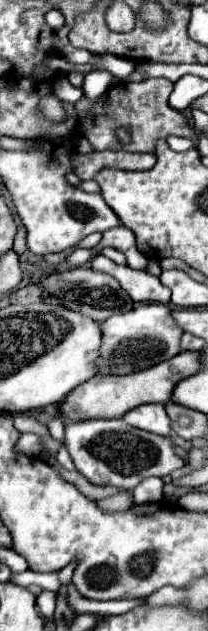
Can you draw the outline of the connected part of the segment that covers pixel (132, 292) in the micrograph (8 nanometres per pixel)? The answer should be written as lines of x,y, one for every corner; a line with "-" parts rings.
97,255
95,261
91,263
91,269
115,277
133,301
157,301
157,303
171,301
169,287
161,285
159,277
155,277
147,271
135,271
127,265
117,265
111,259
107,259
105,255

